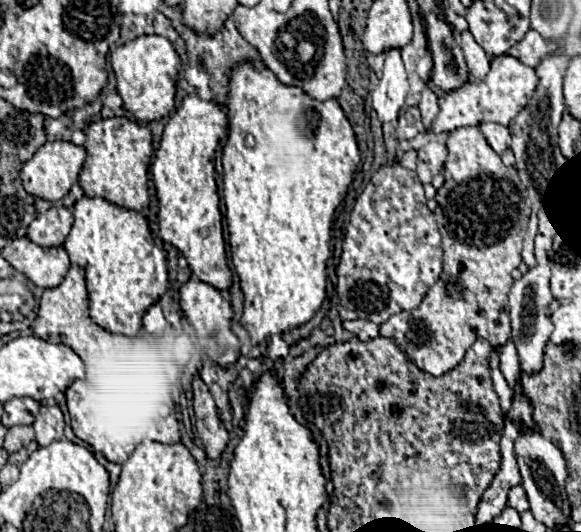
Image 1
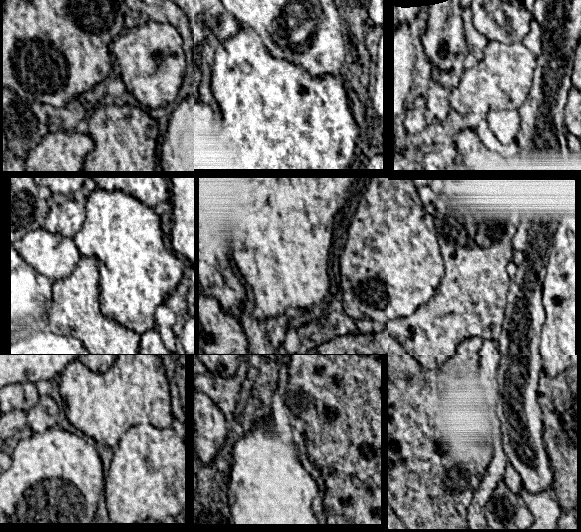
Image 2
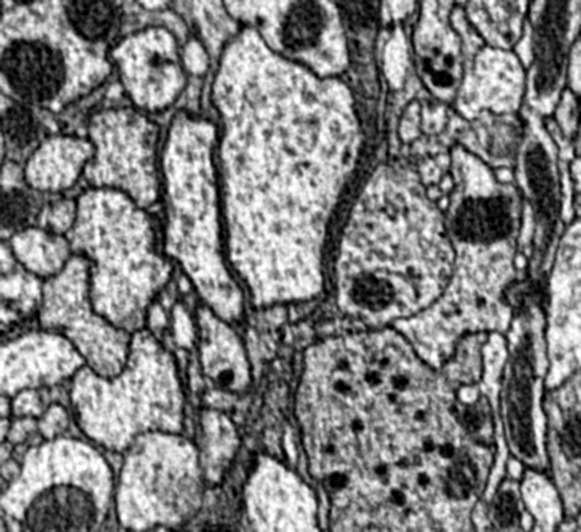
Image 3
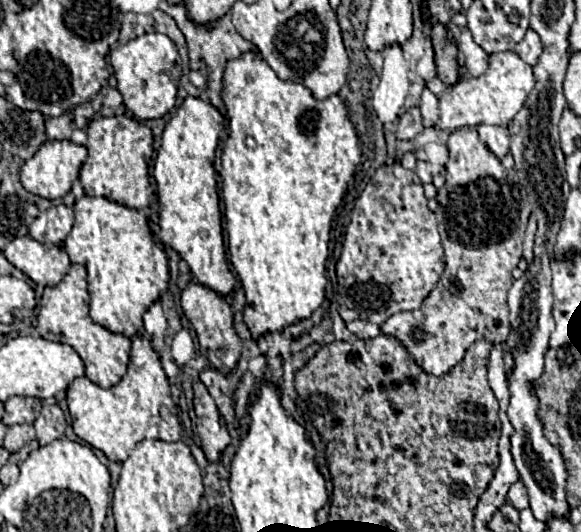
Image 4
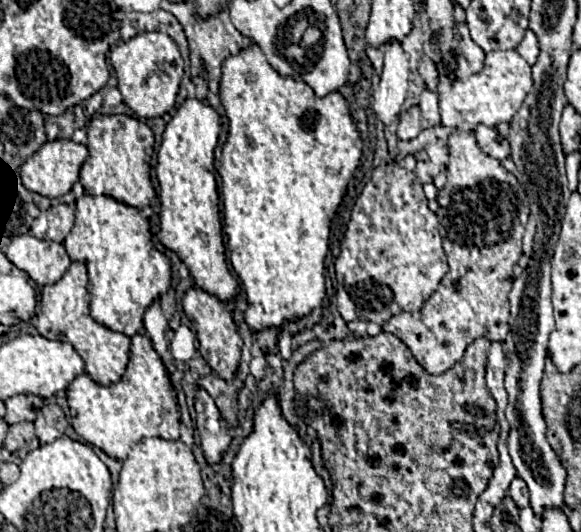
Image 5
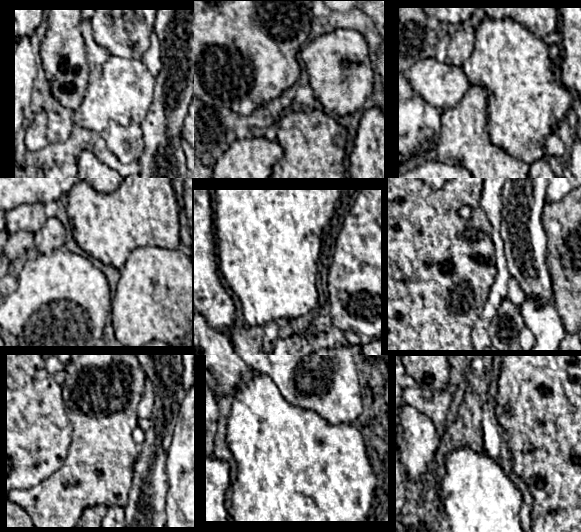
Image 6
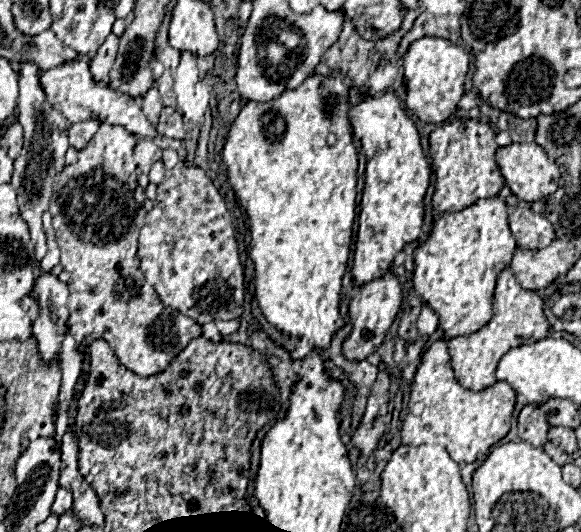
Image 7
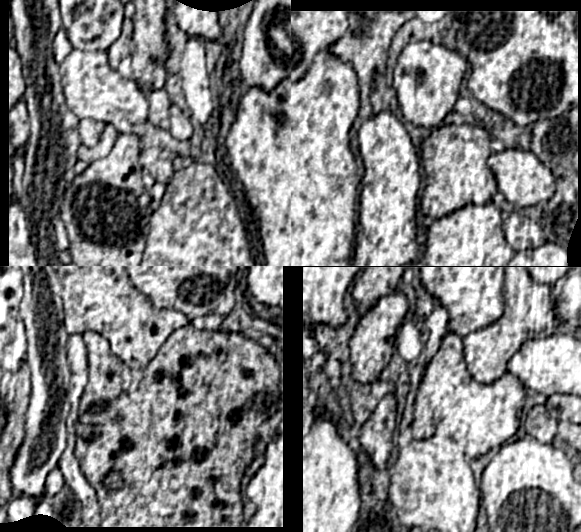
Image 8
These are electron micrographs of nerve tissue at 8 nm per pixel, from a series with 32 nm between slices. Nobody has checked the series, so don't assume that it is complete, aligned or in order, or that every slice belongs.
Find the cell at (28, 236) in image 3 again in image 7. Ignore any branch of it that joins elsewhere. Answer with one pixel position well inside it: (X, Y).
(535, 270)

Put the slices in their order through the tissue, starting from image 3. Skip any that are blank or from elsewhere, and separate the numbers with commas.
3, 6, 2, 8, 5, 4, 1, 7

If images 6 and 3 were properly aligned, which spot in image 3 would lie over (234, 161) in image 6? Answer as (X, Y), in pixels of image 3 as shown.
(44, 160)

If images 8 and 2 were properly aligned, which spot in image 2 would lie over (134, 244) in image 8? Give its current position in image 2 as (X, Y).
(448, 247)

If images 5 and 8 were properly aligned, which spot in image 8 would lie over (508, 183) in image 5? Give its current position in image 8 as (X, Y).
(81, 182)

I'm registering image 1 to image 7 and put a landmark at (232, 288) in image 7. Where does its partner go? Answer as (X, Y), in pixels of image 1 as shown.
(348, 288)

